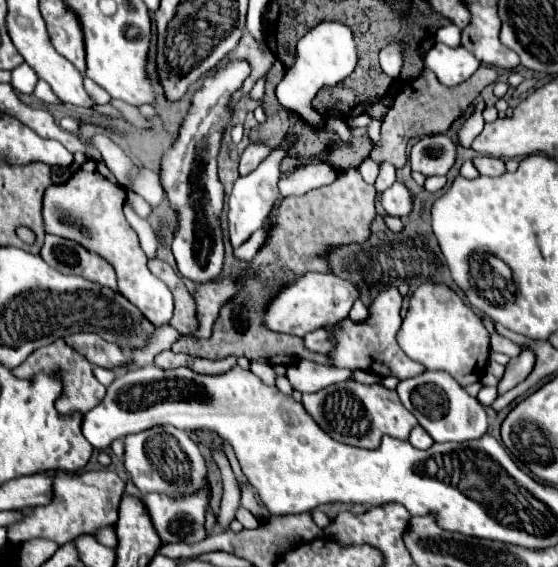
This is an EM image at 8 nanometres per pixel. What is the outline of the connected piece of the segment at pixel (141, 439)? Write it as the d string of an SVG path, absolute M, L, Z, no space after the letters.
M170 426L150 428L146 432L126 436L124 446L126 446L124 466L142 494L162 492L164 496L170 498L184 498L202 490L202 486L208 484L206 460L196 442L184 430Z

